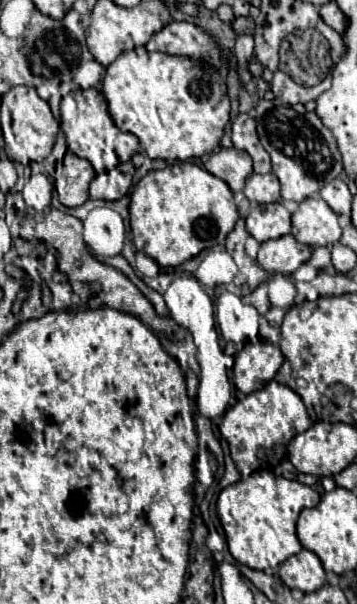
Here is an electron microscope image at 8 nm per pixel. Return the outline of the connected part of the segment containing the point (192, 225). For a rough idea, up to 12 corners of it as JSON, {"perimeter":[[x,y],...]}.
{"perimeter":[[192,162],[130,194],[134,246],[180,266],[224,246],[238,210]]}

